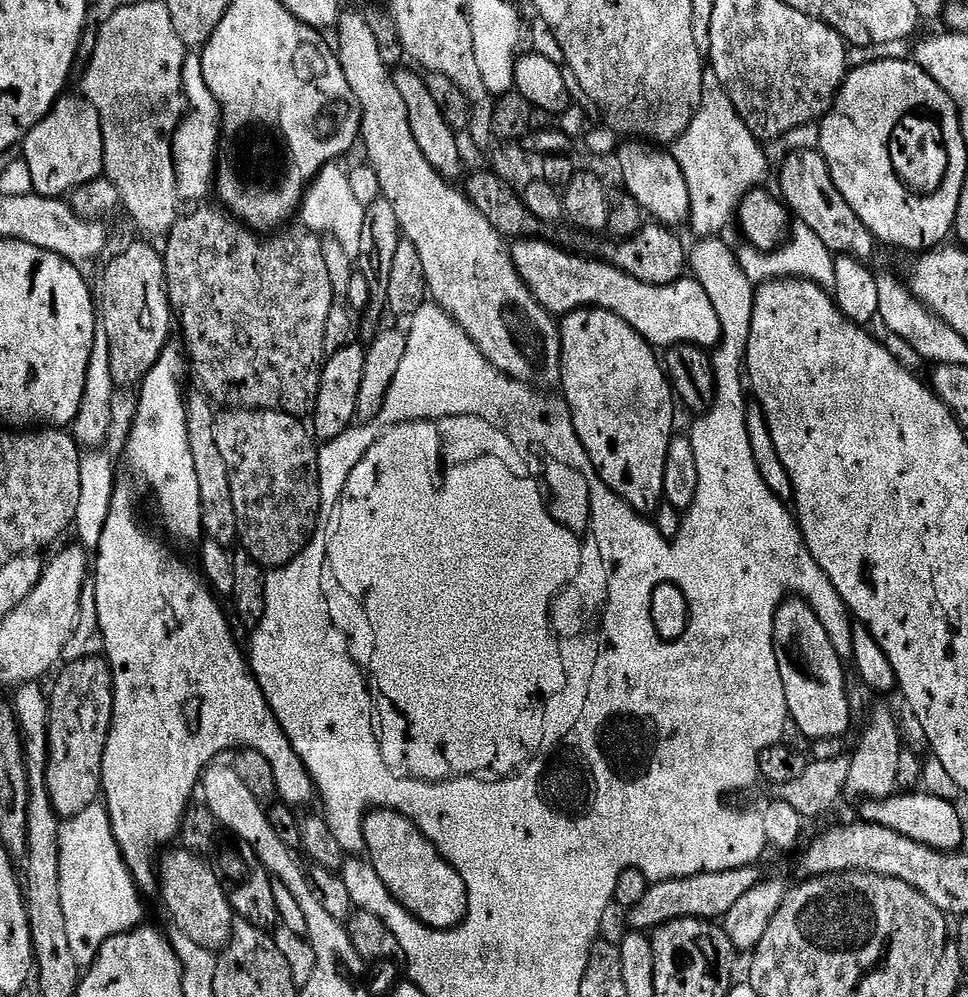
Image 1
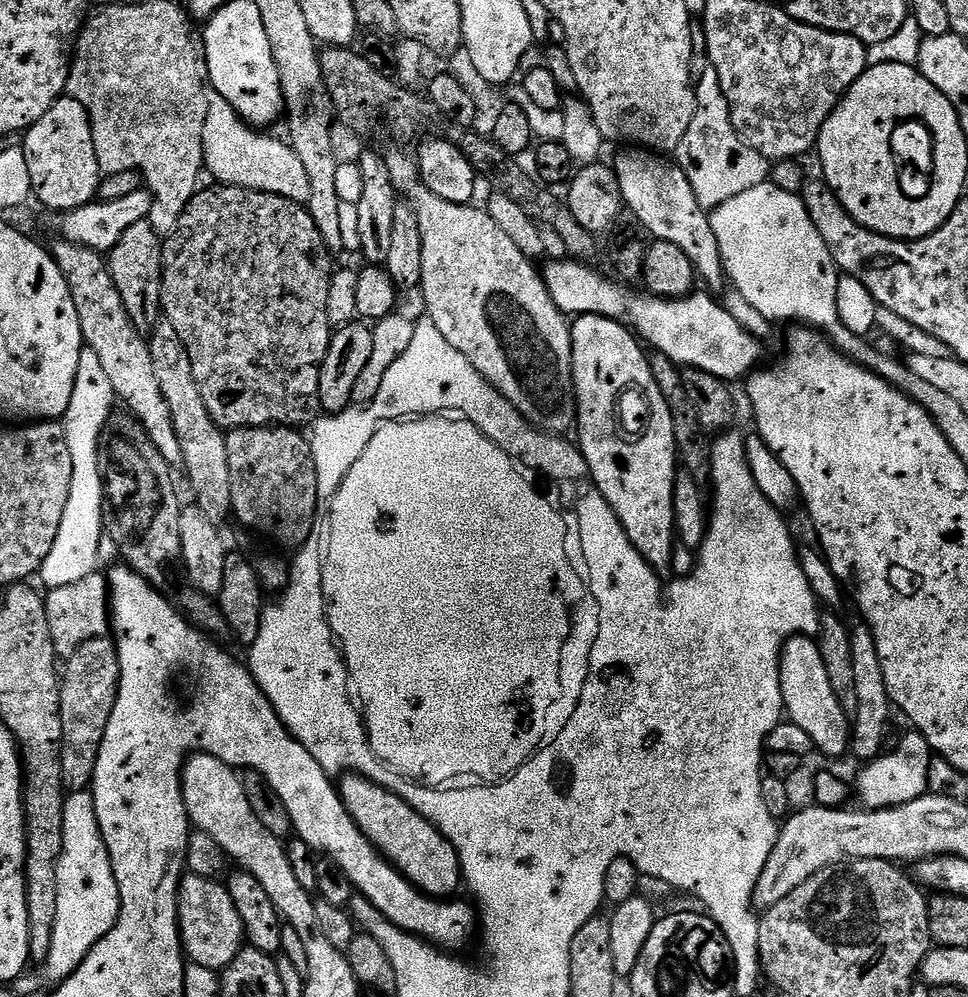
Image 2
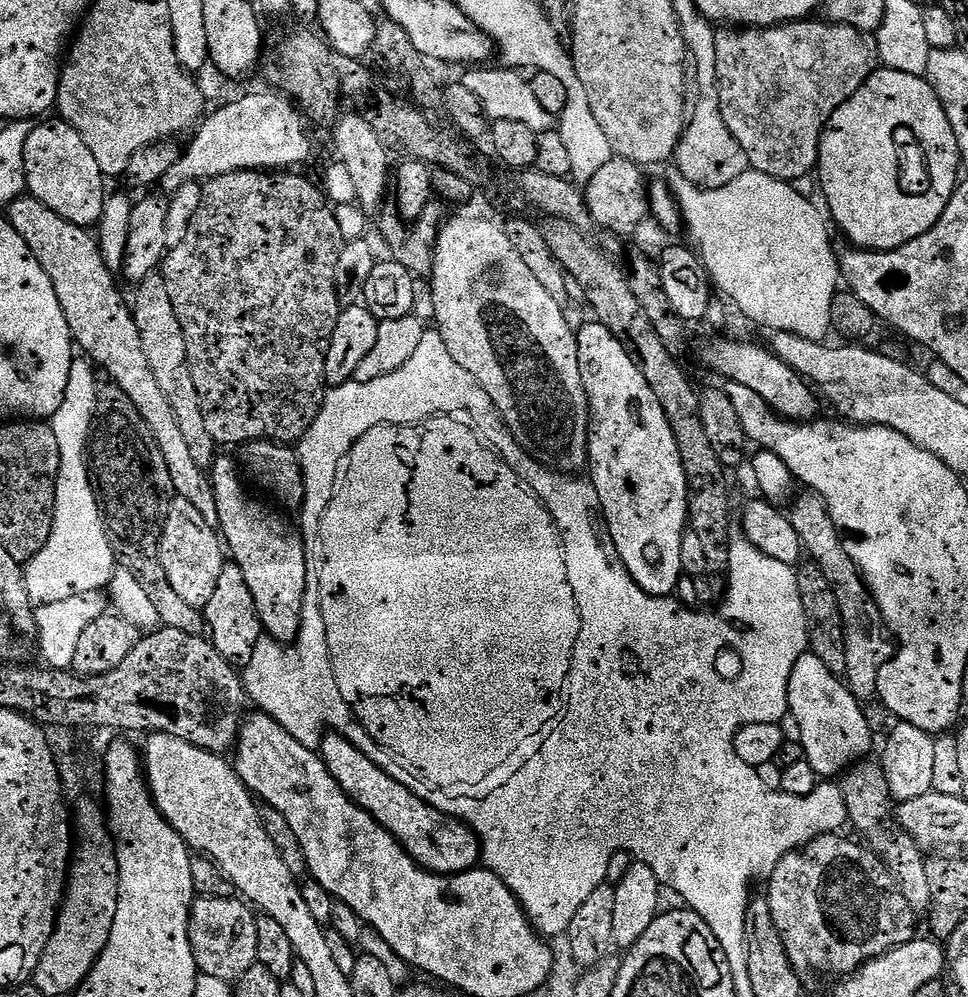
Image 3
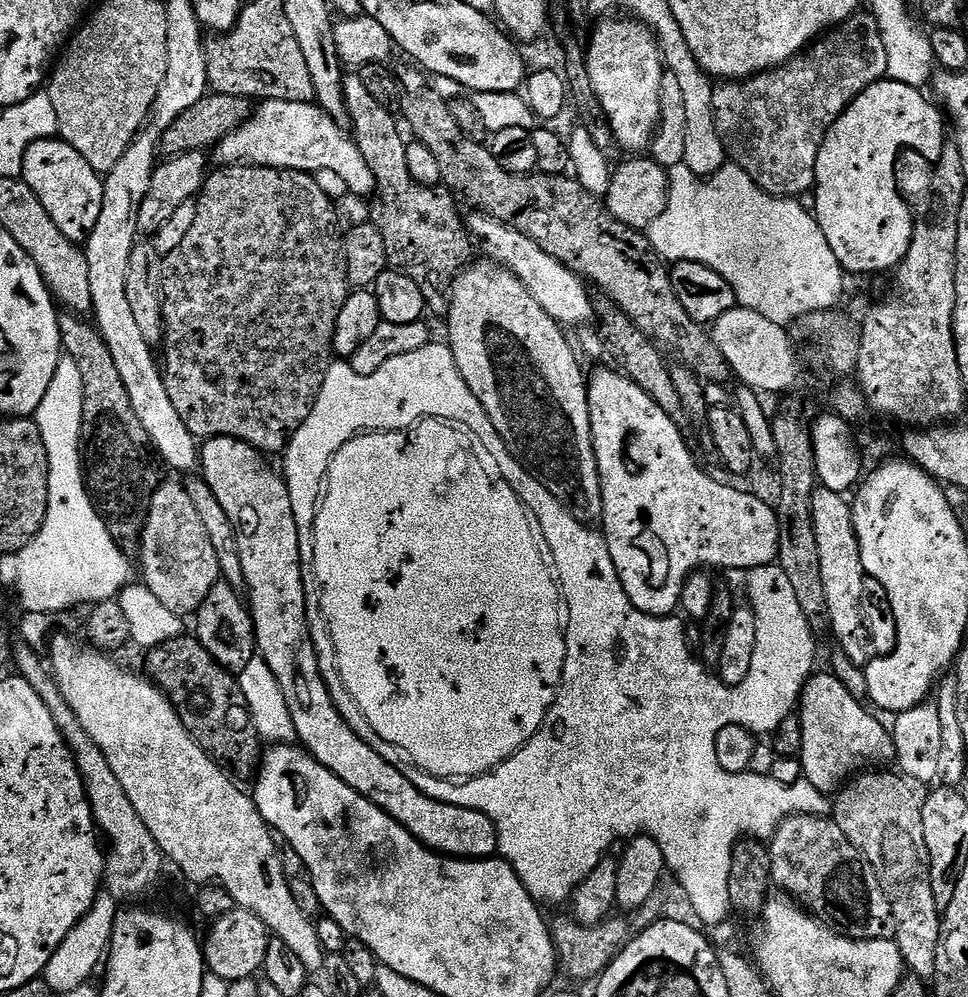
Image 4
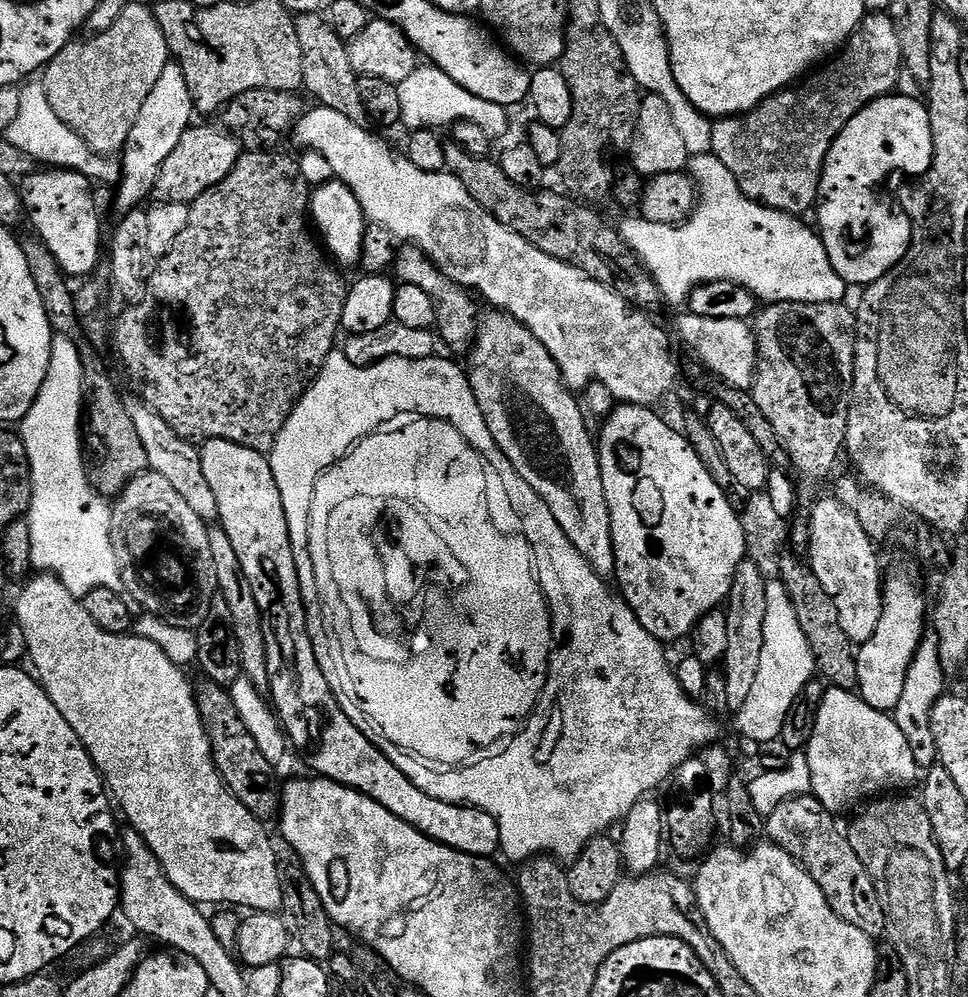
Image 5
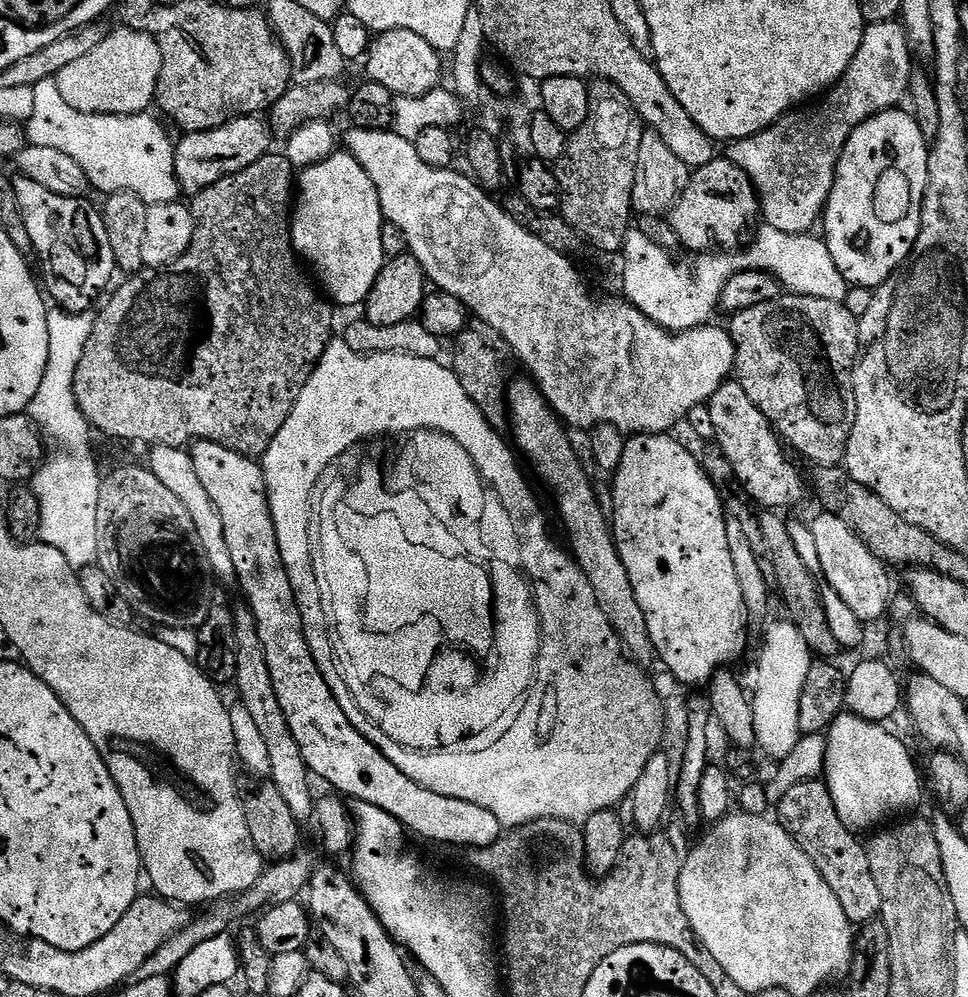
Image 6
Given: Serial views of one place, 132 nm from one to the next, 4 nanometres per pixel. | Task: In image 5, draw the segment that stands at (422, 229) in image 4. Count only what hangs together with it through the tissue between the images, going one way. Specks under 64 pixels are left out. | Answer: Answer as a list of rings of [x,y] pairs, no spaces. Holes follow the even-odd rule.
[[[320,14],[296,16],[296,37],[302,46],[302,74],[304,88],[312,96],[317,96],[319,103],[330,110],[338,110],[338,114],[346,114],[346,118],[357,122],[368,120],[363,108],[362,95],[359,94],[360,77],[356,75],[354,66],[350,66],[348,44],[334,30],[330,30],[327,19]],[[404,246],[397,251],[395,272],[397,276],[395,279],[400,284],[420,287],[430,297],[430,302],[434,302],[434,310],[436,311],[435,331],[438,333],[443,347],[445,344],[453,352],[453,354],[451,353],[453,357],[467,357],[471,353],[472,343],[476,340],[478,321],[482,316],[482,311],[480,312],[479,308],[481,305],[474,299],[473,293],[463,288],[458,282],[446,278],[446,274],[442,274],[442,270],[438,270],[438,266],[434,266],[430,257],[421,248],[415,246]]]

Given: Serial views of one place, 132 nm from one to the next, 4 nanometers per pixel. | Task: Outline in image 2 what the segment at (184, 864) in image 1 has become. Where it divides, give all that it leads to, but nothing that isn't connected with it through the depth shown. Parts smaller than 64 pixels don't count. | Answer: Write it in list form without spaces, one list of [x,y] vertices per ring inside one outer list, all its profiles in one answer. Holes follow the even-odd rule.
[[[185,875],[176,900],[176,917],[180,919],[182,951],[193,964],[223,970],[245,947],[244,923],[238,918],[238,906],[234,906],[234,898],[230,898],[227,887],[219,879]]]

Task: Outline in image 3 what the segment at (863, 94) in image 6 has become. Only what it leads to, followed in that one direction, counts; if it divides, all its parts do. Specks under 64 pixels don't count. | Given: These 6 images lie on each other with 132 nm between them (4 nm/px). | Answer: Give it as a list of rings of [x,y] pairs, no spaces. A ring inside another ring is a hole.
[[[809,18],[798,20],[795,24],[777,24],[775,28],[741,28],[739,26],[728,26],[716,33],[716,84],[720,88],[720,109],[722,110],[722,122],[734,134],[738,146],[748,159],[748,167],[751,171],[770,174],[770,178],[787,180],[789,182],[800,182],[808,171],[817,167],[820,159],[820,135],[828,125],[828,120],[858,91],[866,82],[866,78],[872,75],[878,67],[878,57],[876,49],[876,37],[873,33],[854,30],[850,26],[838,26],[829,24],[820,18]]]

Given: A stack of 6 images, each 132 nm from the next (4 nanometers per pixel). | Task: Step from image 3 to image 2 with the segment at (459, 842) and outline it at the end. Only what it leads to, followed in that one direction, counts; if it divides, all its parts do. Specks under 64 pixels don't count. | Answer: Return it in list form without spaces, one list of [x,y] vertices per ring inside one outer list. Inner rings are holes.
[[[359,774],[339,777],[340,801],[346,806],[350,818],[366,834],[384,859],[389,860],[413,886],[426,896],[452,898],[462,888],[460,859],[454,846],[430,821],[422,818],[402,797],[390,789],[376,784]]]

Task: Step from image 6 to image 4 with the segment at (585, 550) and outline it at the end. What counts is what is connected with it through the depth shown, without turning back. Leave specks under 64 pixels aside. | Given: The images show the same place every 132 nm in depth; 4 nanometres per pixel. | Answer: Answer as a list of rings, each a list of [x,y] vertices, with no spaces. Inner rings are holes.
[[[480,258],[477,264],[475,262],[469,263],[461,271],[460,275],[452,281],[446,319],[448,319],[448,337],[446,337],[446,343],[454,354],[456,369],[462,374],[466,386],[470,386],[474,398],[478,398],[478,402],[482,402],[482,410],[486,410],[490,422],[494,422],[494,430],[498,430],[502,442],[506,442],[510,454],[535,480],[542,482],[542,486],[546,486],[546,490],[550,490],[550,494],[554,498],[558,498],[558,502],[562,502],[562,506],[566,506],[566,510],[570,510],[570,514],[574,514],[574,518],[578,522],[589,526],[595,525],[603,517],[604,503],[602,502],[600,471],[598,470],[598,462],[594,454],[594,446],[592,445],[586,372],[583,372],[585,369],[574,356],[574,351],[571,349],[571,342],[566,335],[565,329],[557,324],[555,320],[552,320],[546,314],[546,310],[542,310],[542,306],[538,306],[538,302],[532,297],[530,290],[526,290],[526,286],[510,269],[488,258]]]

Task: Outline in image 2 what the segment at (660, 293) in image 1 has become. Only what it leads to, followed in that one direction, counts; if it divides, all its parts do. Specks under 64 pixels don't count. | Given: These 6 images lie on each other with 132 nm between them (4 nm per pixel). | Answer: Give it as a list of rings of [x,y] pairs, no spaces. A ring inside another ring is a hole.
[[[576,258],[553,259],[546,264],[542,268],[544,285],[554,306],[569,317],[605,316],[616,320],[631,328],[649,349],[656,348],[652,350],[670,358],[677,366],[706,370],[706,374],[714,374],[725,382],[743,381],[761,363],[761,341],[742,330],[723,303],[711,295],[703,296],[700,290],[696,290],[680,300],[663,300],[661,296],[643,291],[627,292],[619,288],[624,286],[615,279],[607,280],[602,273],[587,268],[584,265],[587,263]]]

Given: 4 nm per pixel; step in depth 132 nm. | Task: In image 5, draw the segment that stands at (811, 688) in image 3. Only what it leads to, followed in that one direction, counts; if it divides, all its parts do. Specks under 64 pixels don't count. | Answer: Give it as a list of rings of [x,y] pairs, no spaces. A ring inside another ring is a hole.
[[[829,687],[825,691],[822,706],[818,706],[818,722],[814,722],[814,734],[808,743],[806,755],[812,779],[811,795],[833,814],[841,814],[855,804],[863,805],[881,794],[907,789],[904,787],[914,783],[918,775],[914,754],[902,730],[898,730],[895,719],[889,713],[874,710],[874,706],[870,706],[855,691],[847,692],[841,688]]]

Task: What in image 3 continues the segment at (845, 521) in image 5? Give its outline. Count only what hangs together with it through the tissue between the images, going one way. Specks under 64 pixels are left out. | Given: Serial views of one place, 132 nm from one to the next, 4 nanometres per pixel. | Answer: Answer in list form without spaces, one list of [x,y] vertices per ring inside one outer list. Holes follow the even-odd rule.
[[[801,491],[792,501],[787,517],[794,526],[794,531],[797,532],[805,553],[818,565],[822,574],[826,574],[826,582],[830,582],[838,598],[838,610],[842,610],[842,626],[846,634],[844,676],[848,689],[861,702],[875,700],[878,690],[878,670],[883,666],[889,652],[887,646],[884,645],[886,625],[879,608],[872,601],[872,593],[868,585],[864,583],[864,577],[861,576],[858,566],[854,566],[850,554],[846,554],[846,546],[841,542],[840,533],[832,524],[826,502],[817,492]]]

